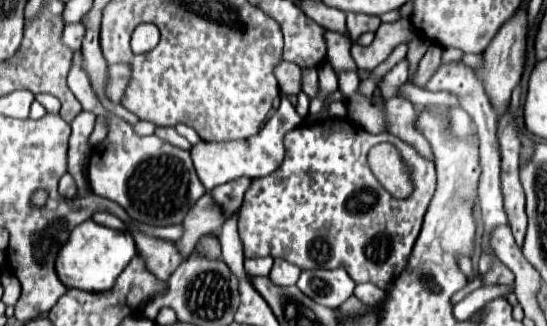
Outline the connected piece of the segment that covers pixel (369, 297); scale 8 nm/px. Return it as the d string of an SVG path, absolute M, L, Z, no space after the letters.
M358 284L354 290L354 296L358 296L364 304L370 304L378 310L378 304L386 298L386 292L380 288L374 288L372 284Z

